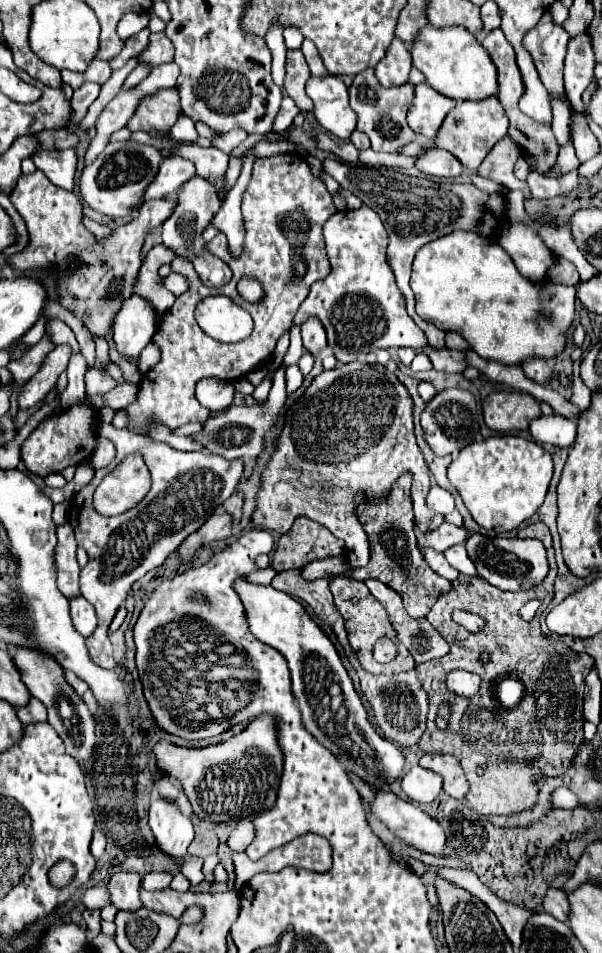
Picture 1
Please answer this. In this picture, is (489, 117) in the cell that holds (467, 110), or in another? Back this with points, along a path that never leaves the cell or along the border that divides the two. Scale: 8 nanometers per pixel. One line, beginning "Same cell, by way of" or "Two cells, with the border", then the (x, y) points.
Same cell, by way of (484, 119)

